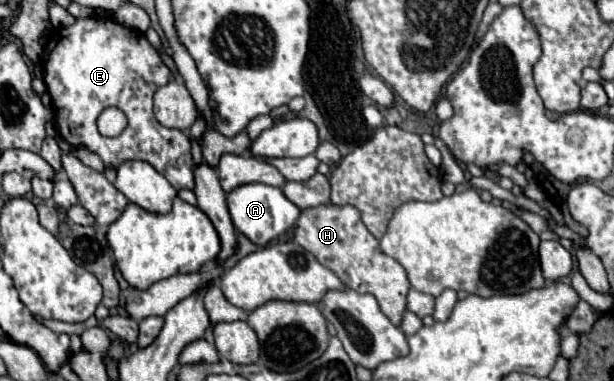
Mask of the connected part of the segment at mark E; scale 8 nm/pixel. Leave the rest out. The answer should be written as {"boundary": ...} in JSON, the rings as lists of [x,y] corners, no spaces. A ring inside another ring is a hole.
{"boundary":[[[79,18],[73,26],[59,28],[51,32],[49,42],[41,56],[45,84],[53,100],[55,108],[55,124],[59,130],[59,136],[69,142],[73,148],[87,148],[105,162],[105,166],[117,168],[125,160],[145,160],[149,162],[159,174],[163,174],[175,190],[181,188],[193,188],[193,160],[191,160],[191,144],[189,138],[181,130],[165,128],[157,122],[153,114],[153,94],[159,86],[169,82],[169,70],[163,64],[157,50],[147,42],[145,34],[137,34],[135,30],[129,30],[127,26],[117,24],[111,18]],[[115,106],[125,112],[127,116],[127,128],[117,138],[105,138],[97,132],[97,118],[99,114]]]}

